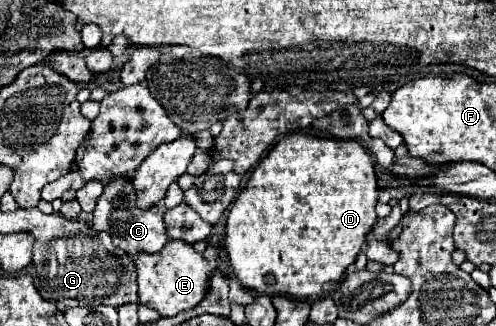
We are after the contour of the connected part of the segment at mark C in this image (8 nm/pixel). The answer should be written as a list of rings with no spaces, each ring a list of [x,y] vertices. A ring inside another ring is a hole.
[[[112,180],[108,186],[104,186],[104,194],[98,198],[98,204],[92,216],[94,216],[92,228],[108,232],[112,236],[112,244],[116,248],[122,248],[122,252],[126,252],[130,258],[134,258],[140,252],[146,252],[146,254],[160,252],[168,242],[164,222],[162,222],[164,212],[158,206],[150,210],[140,210],[134,200],[132,182],[128,180]]]

